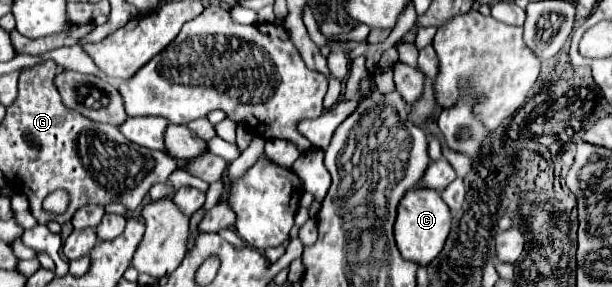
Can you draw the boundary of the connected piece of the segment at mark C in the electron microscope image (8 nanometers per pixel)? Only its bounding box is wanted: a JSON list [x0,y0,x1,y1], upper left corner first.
[393,186,451,266]

